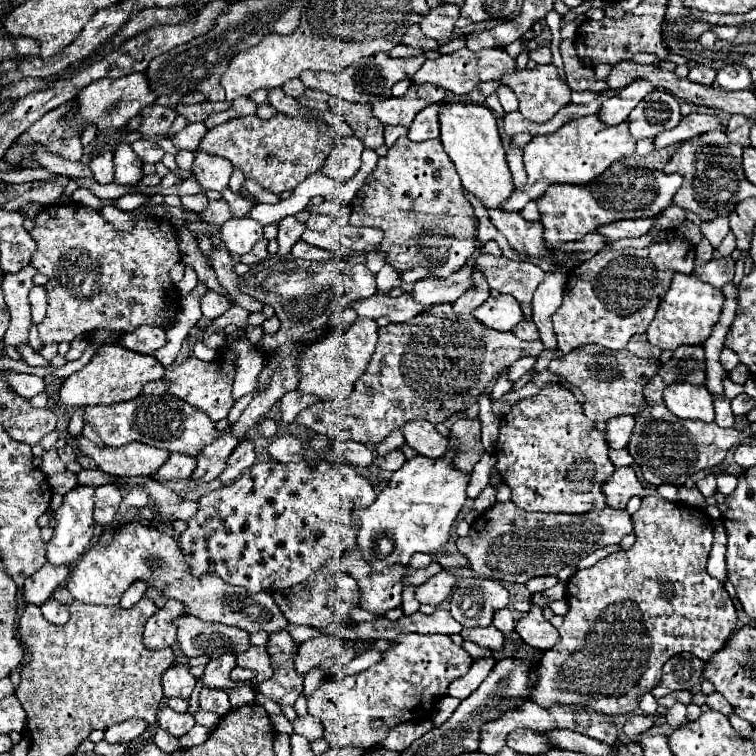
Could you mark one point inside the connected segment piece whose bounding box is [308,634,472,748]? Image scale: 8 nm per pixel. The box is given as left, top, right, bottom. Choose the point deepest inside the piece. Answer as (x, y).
(405, 684)

